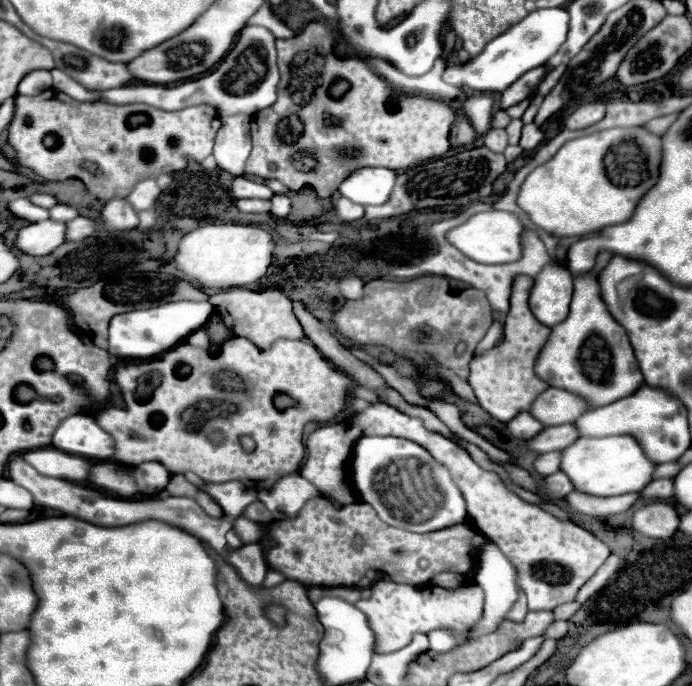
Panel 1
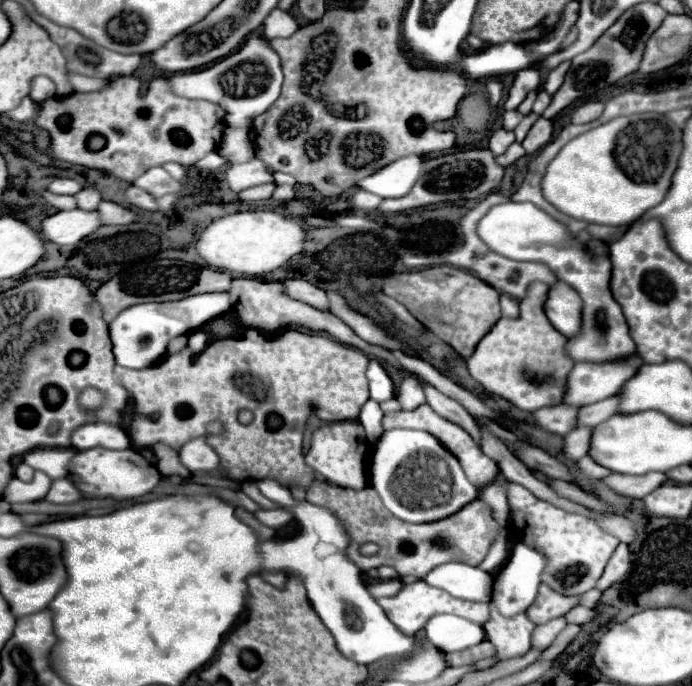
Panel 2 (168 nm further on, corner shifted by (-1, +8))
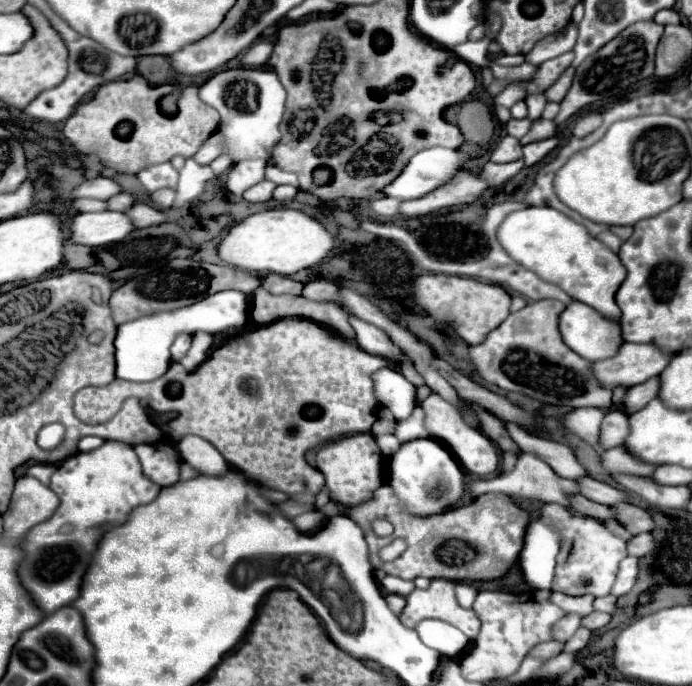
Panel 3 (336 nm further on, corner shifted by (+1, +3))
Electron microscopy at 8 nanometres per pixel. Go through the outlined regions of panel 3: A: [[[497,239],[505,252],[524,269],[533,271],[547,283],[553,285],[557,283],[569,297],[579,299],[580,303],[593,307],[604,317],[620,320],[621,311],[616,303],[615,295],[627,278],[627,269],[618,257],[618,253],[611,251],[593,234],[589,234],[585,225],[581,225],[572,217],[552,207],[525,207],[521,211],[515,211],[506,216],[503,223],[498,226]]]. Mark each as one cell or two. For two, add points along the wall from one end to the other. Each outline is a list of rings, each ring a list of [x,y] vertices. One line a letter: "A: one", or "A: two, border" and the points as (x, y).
A: one

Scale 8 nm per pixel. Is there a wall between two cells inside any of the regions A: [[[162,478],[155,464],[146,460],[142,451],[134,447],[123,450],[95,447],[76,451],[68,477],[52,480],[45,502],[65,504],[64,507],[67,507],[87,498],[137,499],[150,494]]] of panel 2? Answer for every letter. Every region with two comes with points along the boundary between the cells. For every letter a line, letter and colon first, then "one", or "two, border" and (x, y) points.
A: two, border (69, 477), (77, 488), (84, 498)

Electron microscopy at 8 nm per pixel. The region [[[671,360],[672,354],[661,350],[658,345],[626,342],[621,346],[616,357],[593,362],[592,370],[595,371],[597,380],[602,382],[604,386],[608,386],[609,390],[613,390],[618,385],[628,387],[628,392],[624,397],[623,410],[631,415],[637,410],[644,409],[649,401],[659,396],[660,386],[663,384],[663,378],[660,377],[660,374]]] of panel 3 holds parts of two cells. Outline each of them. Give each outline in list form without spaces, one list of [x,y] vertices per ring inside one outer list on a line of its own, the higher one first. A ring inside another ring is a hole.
[[[626,342],[621,346],[616,357],[593,362],[592,370],[595,371],[597,380],[602,382],[604,386],[608,386],[609,390],[613,390],[618,385],[631,388],[633,385],[639,385],[641,382],[645,382],[651,377],[661,374],[671,360],[672,354],[661,350],[658,345],[654,345],[653,343],[640,344]]]
[[[658,374],[639,385],[628,388],[628,392],[624,397],[623,410],[631,415],[636,413],[637,410],[644,409],[649,401],[659,396],[662,384],[663,378]]]

